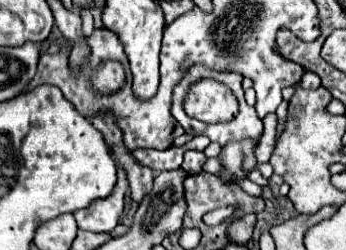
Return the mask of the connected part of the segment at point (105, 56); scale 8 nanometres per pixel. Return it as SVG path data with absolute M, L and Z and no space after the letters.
M101 28L101 30L95 30L93 36L89 36L87 40L91 46L91 62L87 64L83 74L87 74L87 70L97 68L103 60L115 60L125 69L129 68L128 60L125 60L125 52L121 48L121 42L117 40L117 36L113 36L113 32L109 32L107 28Z

